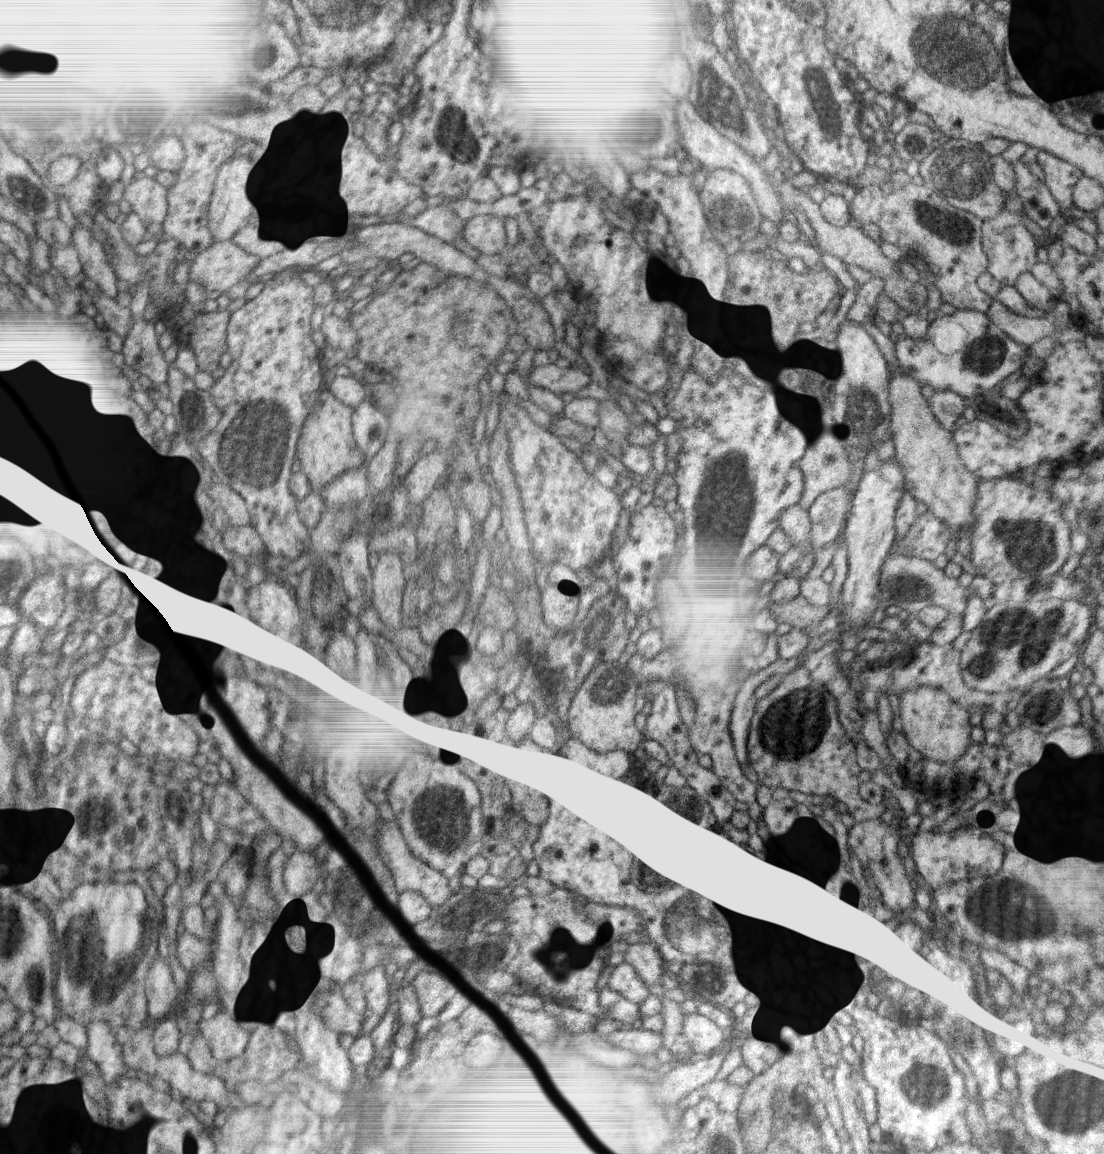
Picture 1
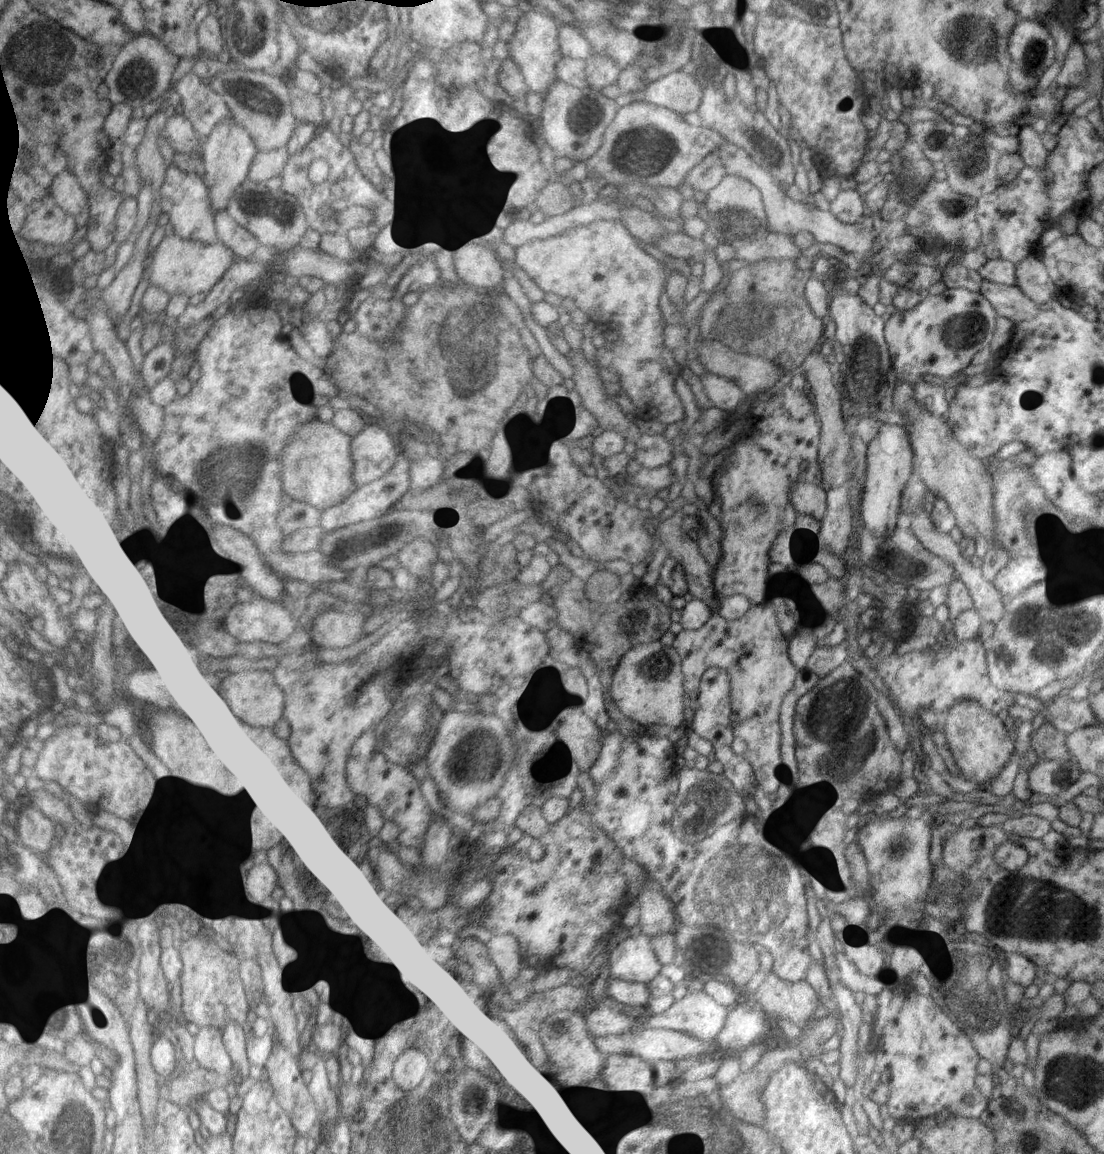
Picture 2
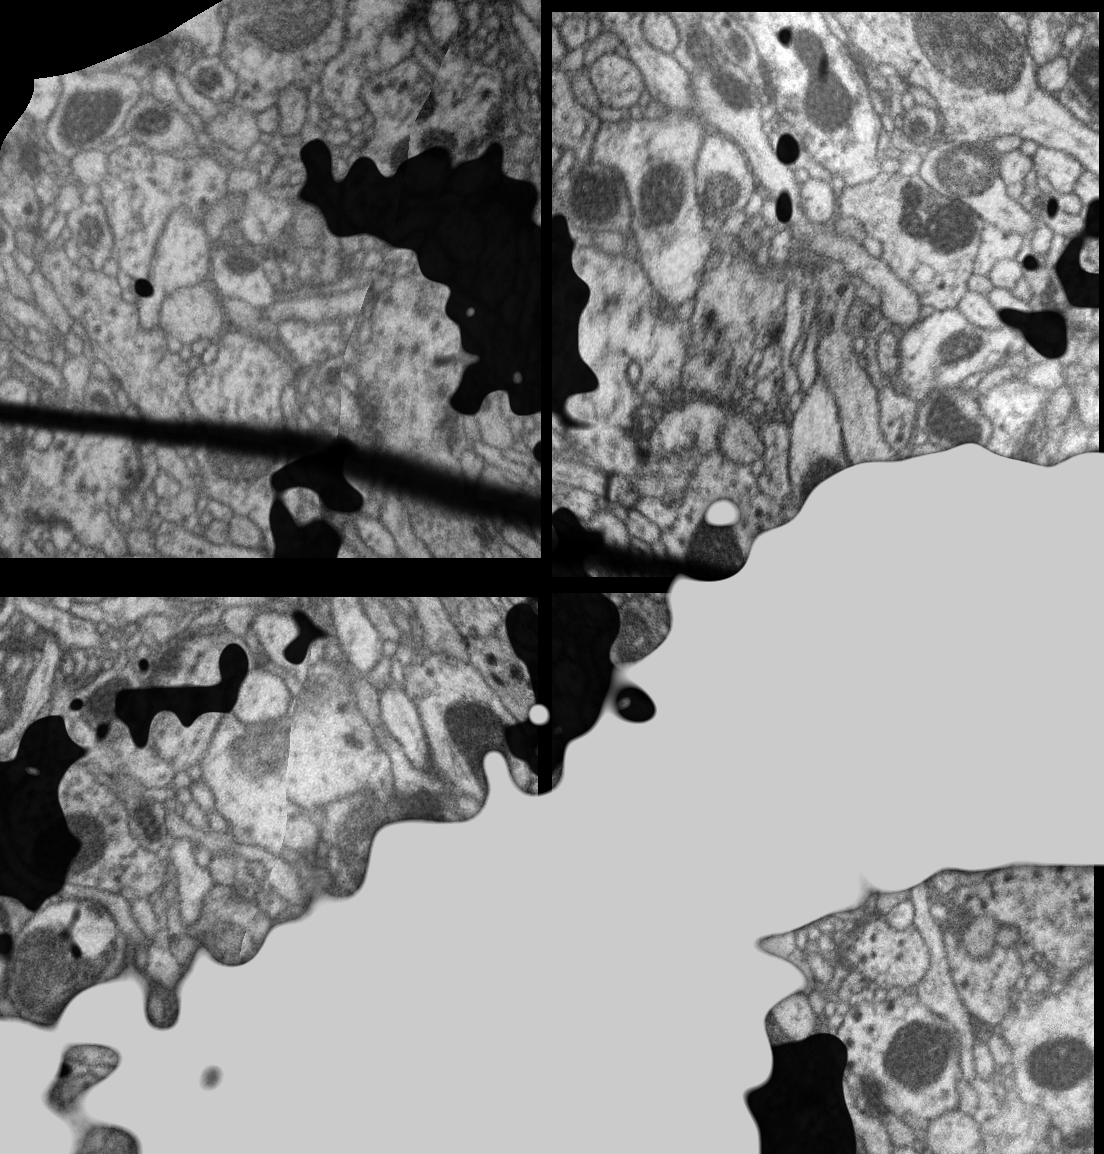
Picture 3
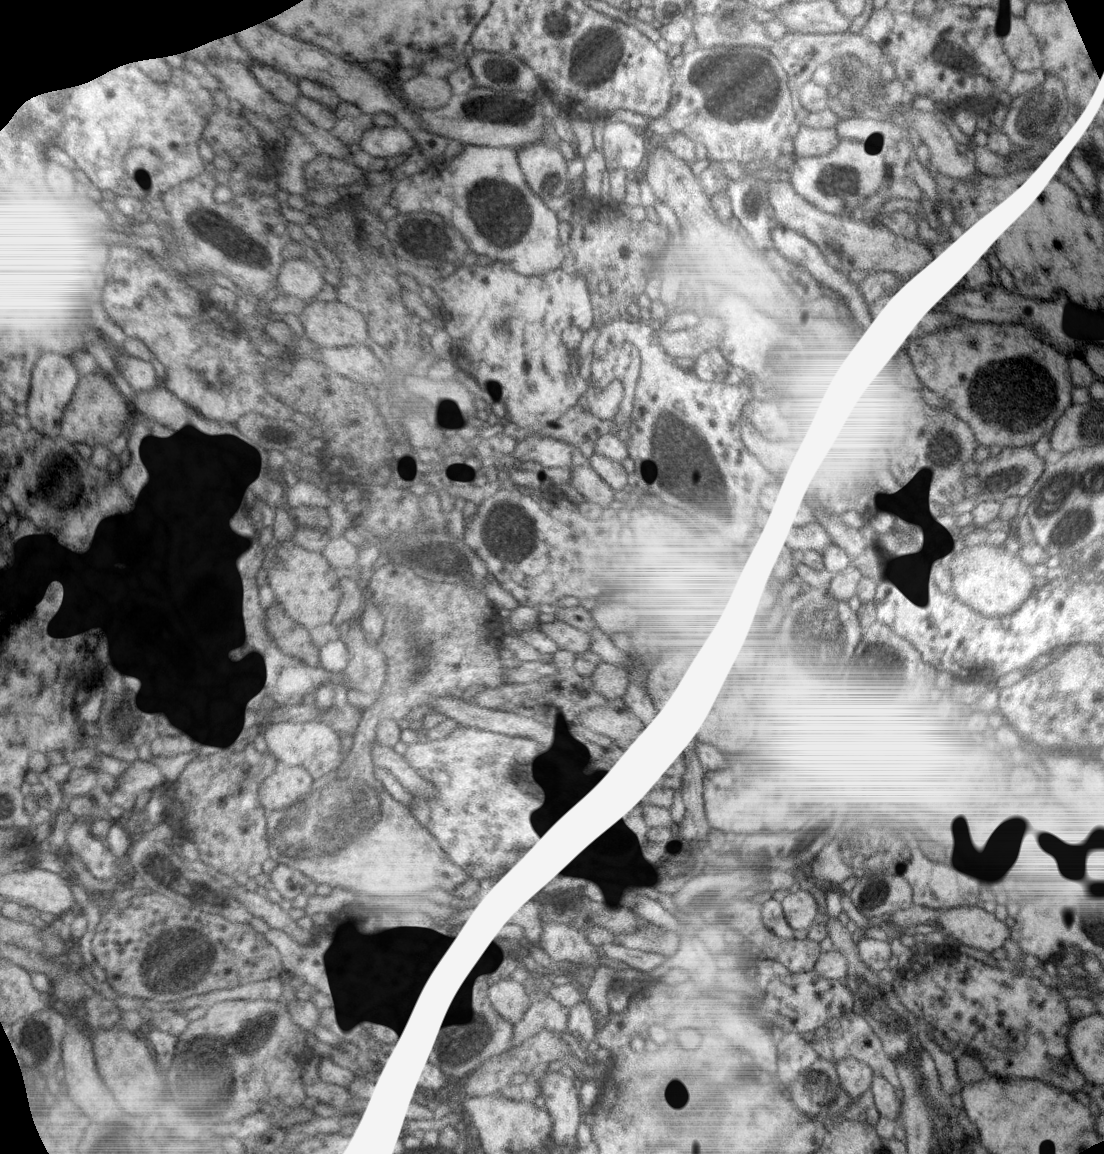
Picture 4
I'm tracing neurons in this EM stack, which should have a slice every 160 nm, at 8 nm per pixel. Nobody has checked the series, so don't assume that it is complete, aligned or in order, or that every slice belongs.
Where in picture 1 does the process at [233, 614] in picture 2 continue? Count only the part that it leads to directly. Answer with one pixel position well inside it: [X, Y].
[271, 606]

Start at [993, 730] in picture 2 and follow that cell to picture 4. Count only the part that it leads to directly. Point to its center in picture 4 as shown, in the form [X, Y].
[992, 581]

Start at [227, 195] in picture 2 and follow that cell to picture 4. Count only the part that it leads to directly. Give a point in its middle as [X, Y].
[52, 385]

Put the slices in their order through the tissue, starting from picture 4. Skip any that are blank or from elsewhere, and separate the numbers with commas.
4, 3, 1, 2

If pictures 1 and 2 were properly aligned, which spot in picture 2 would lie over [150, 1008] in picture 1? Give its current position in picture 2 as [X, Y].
[149, 1021]

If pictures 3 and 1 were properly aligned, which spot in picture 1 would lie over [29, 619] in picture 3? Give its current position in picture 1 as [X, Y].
[53, 579]

